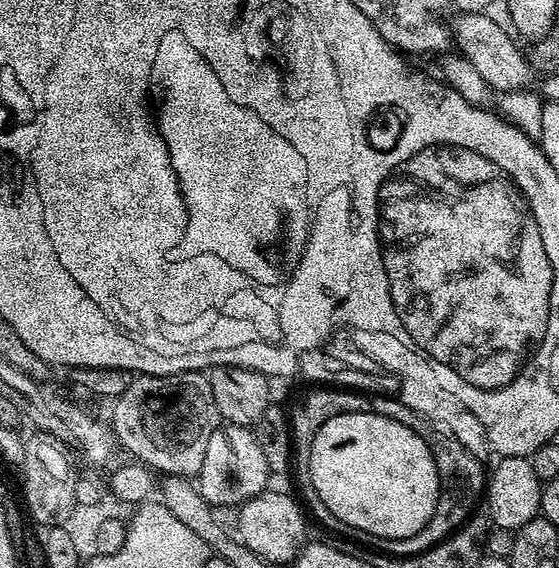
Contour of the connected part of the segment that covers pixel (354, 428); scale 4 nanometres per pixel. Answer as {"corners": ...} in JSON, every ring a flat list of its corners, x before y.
{"corners":[[372,410,353,411,347,415,337,415,318,430,310,446,310,480,320,497,320,501,324,501,327,509,342,524,356,528,362,535,375,535,381,539,407,539,412,537,412,533,420,533,420,529,424,529,424,525,432,517,438,500,438,473,436,462,433,461,433,453,430,451,430,443,400,421,392,421,383,415,376,415]]}

